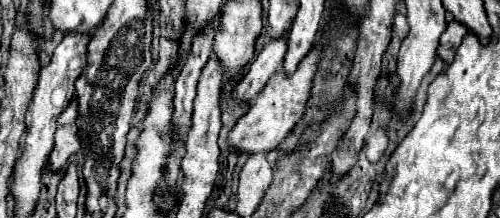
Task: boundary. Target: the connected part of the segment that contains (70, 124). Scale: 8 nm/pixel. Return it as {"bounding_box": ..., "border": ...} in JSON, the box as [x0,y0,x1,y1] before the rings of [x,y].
{"bounding_box":[48,100,80,172],"border":[[[72,100],[68,104],[68,108],[58,118],[58,128],[54,134],[56,144],[54,144],[54,150],[48,158],[48,168],[52,172],[58,172],[68,162],[68,158],[80,150],[76,116],[78,116],[78,106],[76,106],[76,100]]]}

